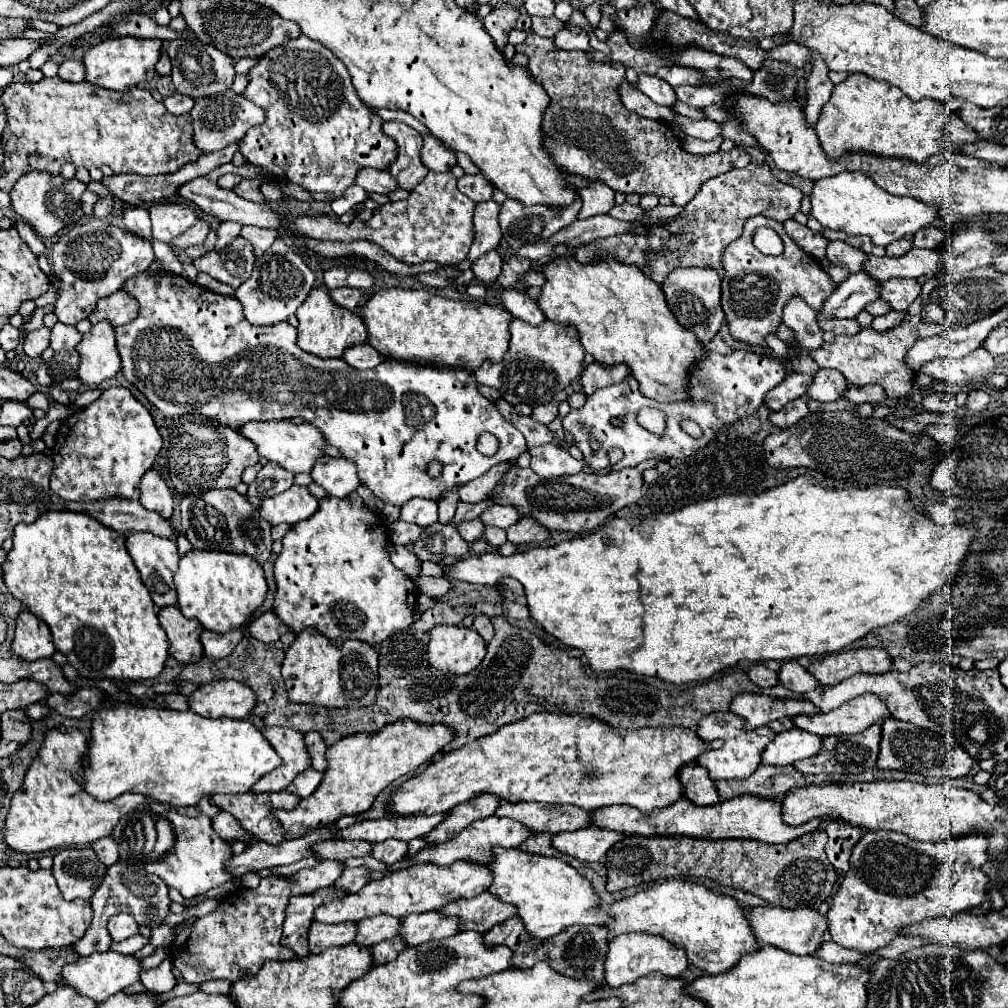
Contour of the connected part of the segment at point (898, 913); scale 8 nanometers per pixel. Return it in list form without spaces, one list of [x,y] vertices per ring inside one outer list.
[[[868,831],[852,849],[850,871],[842,881],[840,889],[832,897],[832,907],[828,911],[828,931],[834,943],[854,949],[858,953],[874,955],[878,949],[886,947],[906,925],[922,923],[924,919],[952,917],[954,913],[964,913],[978,907],[986,899],[988,877],[980,871],[982,863],[988,859],[988,843],[982,835],[968,835],[950,841],[924,843],[914,841],[896,831]]]

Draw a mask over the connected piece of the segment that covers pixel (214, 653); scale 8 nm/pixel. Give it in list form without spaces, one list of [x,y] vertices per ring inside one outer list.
[[[236,629],[232,633],[214,633],[214,631],[204,631],[200,635],[200,643],[204,647],[204,655],[208,659],[224,659],[230,651],[234,651],[234,647],[238,645],[238,641],[242,639],[242,629]]]

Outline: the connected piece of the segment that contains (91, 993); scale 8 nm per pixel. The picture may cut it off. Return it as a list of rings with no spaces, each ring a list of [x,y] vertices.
[[[106,951],[106,953],[92,953],[90,957],[80,957],[76,963],[70,963],[62,969],[62,979],[64,983],[76,987],[76,991],[84,997],[94,999],[96,1003],[106,1001],[114,993],[134,985],[140,981],[140,971],[142,971],[142,961],[134,955],[124,955],[118,951]]]

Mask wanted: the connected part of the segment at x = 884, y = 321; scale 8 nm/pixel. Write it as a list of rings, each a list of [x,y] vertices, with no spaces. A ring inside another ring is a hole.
[[[890,311],[890,313],[882,315],[882,317],[876,317],[870,327],[872,327],[874,331],[888,331],[888,329],[900,325],[902,319],[904,319],[904,313],[902,313],[902,311]]]

